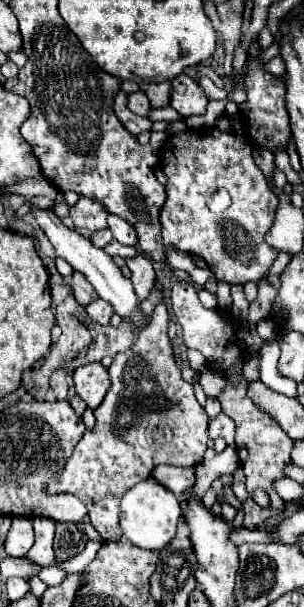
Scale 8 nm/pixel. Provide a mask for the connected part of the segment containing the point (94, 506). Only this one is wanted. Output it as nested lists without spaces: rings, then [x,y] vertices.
[[[161,290],[161,298],[161,304],[155,306],[149,318],[149,326],[141,330],[135,344],[113,358],[113,364],[107,370],[111,388],[95,410],[97,424],[93,430],[87,430],[75,446],[65,464],[63,478],[59,486],[55,486],[57,492],[69,492],[87,506],[91,526],[105,542],[121,538],[119,502],[123,492],[145,480],[151,468],[159,464],[199,464],[209,442],[209,416],[199,406],[193,386],[183,380],[171,354],[165,290]]]

